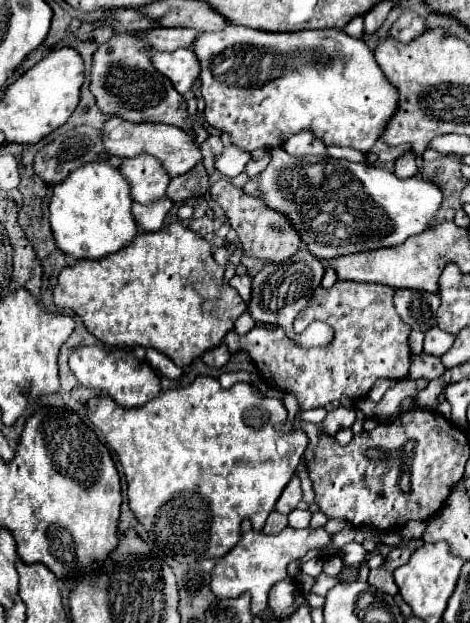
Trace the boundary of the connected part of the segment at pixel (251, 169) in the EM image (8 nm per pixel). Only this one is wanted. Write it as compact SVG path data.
M268 152L265 157L259 161L249 161L245 167L246 174L253 178L260 174L269 164L271 160L271 154Z

